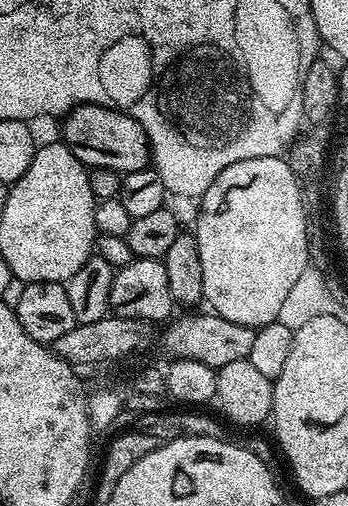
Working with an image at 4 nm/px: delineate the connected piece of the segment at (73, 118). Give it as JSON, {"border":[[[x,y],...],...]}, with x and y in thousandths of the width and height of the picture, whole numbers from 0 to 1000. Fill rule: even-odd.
{"border":[[[247,202],[241,209],[213,209],[178,241],[175,279],[241,328],[313,332],[336,338],[345,348],[425,334],[434,320],[434,281],[417,265],[417,253],[405,253],[399,239],[374,225]]]}

